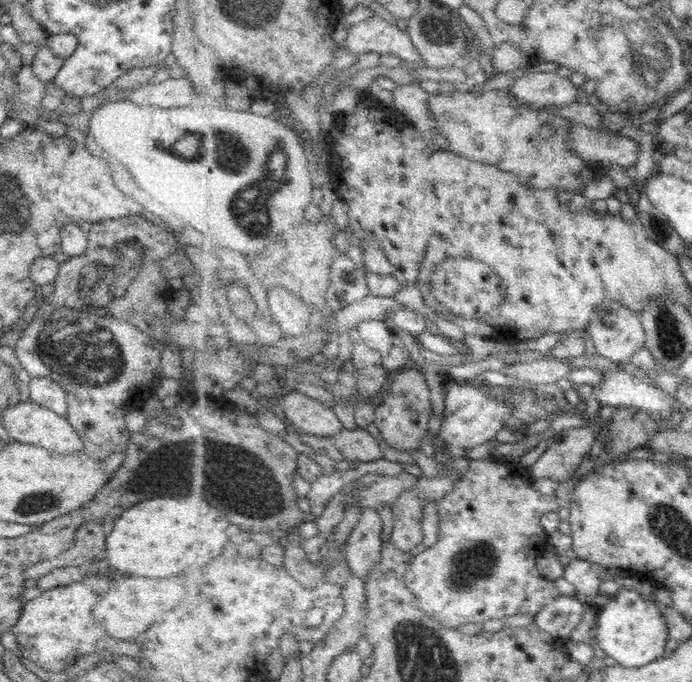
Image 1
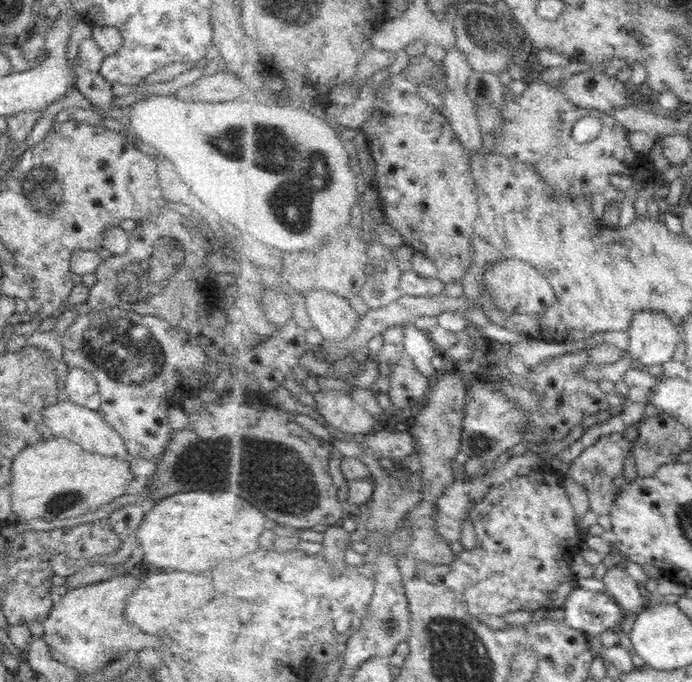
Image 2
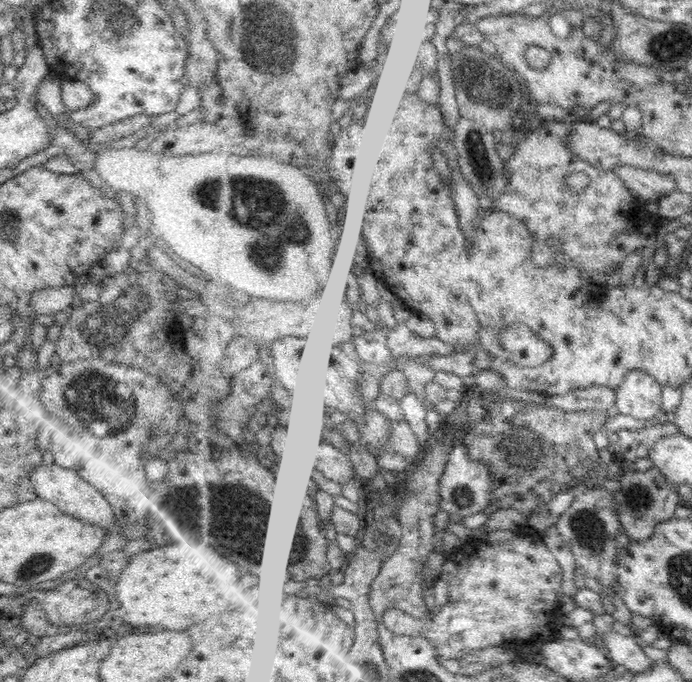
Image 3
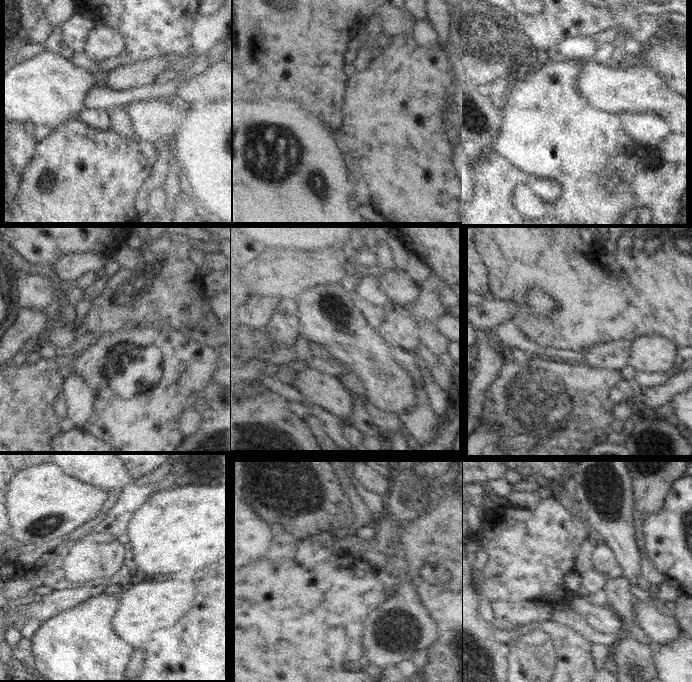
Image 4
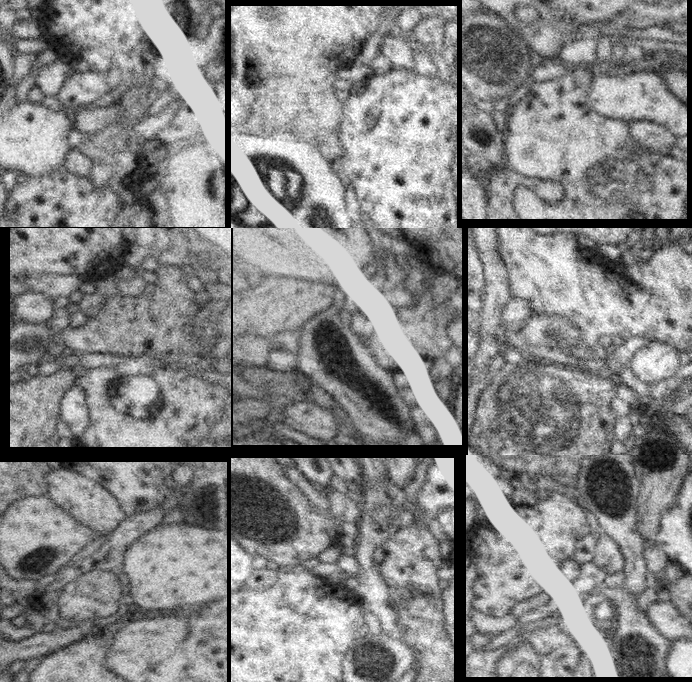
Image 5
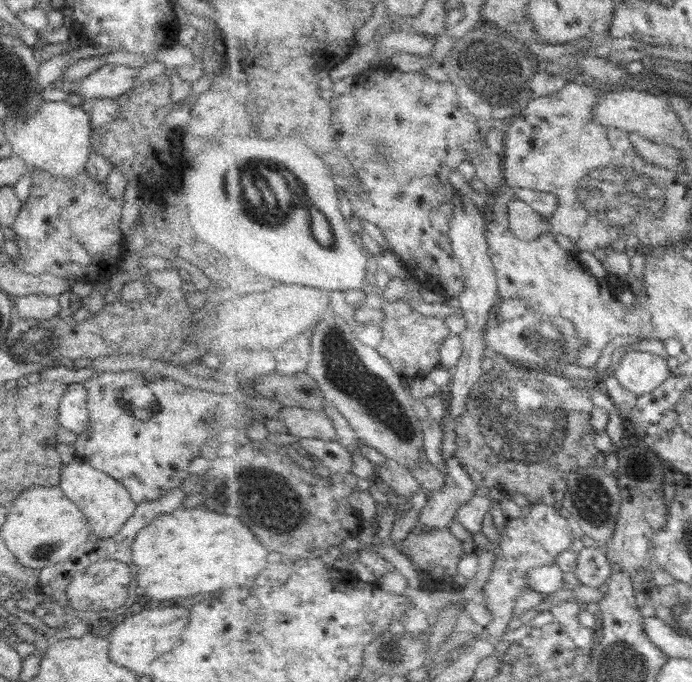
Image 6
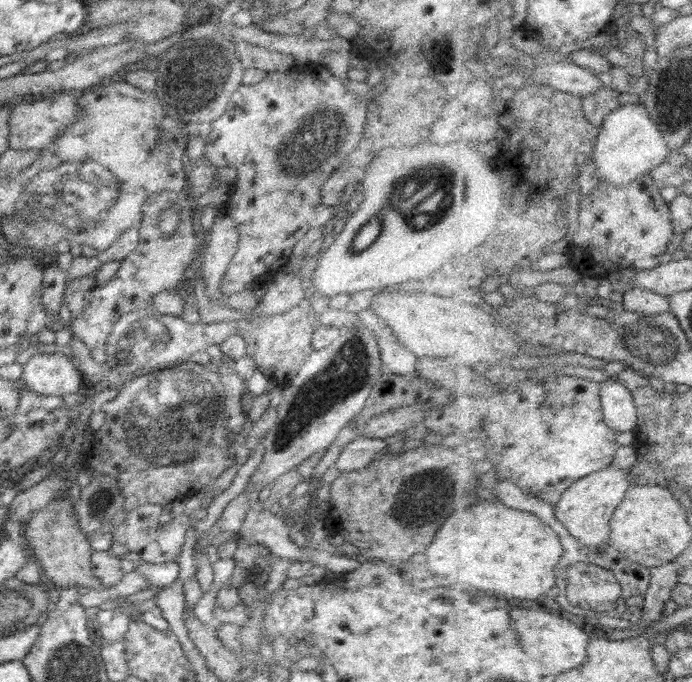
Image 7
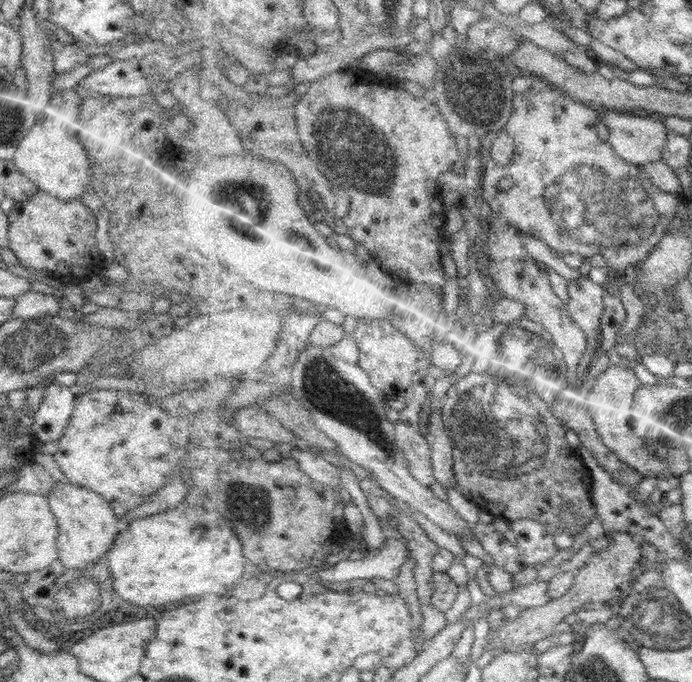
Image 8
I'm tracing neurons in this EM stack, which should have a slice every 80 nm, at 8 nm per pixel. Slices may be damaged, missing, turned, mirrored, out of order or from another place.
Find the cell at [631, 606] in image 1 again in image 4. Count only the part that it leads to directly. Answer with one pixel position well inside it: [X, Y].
[688, 668]

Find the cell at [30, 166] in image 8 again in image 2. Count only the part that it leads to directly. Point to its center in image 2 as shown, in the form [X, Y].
[32, 90]

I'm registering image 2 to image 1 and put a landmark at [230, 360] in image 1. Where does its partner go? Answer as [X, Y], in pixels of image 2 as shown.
[268, 357]

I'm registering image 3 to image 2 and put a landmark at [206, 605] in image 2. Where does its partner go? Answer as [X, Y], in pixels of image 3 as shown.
[190, 665]

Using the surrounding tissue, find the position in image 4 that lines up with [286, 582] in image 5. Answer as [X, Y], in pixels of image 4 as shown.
[305, 556]

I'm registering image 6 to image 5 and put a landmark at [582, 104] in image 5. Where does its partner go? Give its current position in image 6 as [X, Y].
[578, 118]

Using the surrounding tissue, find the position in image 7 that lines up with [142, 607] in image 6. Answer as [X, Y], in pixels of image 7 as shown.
[549, 607]

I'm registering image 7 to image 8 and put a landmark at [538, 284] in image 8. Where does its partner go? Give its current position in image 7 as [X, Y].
[128, 274]

